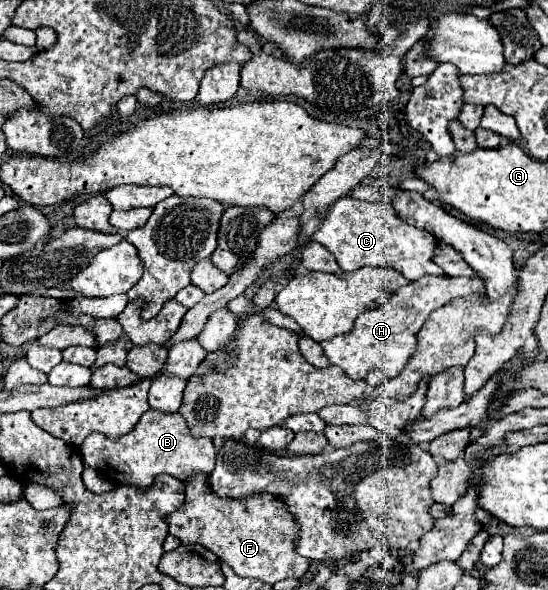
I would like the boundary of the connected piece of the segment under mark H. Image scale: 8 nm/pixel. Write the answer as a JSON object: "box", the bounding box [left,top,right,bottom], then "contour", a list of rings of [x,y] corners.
{"box":[320,276,484,380],"contour":[[[424,276],[400,288],[388,302],[376,306],[374,310],[362,312],[356,318],[352,332],[324,340],[320,342],[320,346],[324,348],[324,354],[328,356],[328,360],[340,366],[352,380],[364,380],[370,370],[382,370],[386,378],[392,378],[408,364],[412,350],[416,350],[416,334],[422,328],[428,314],[434,308],[448,304],[452,298],[468,296],[468,294],[484,294],[482,278]]]}

